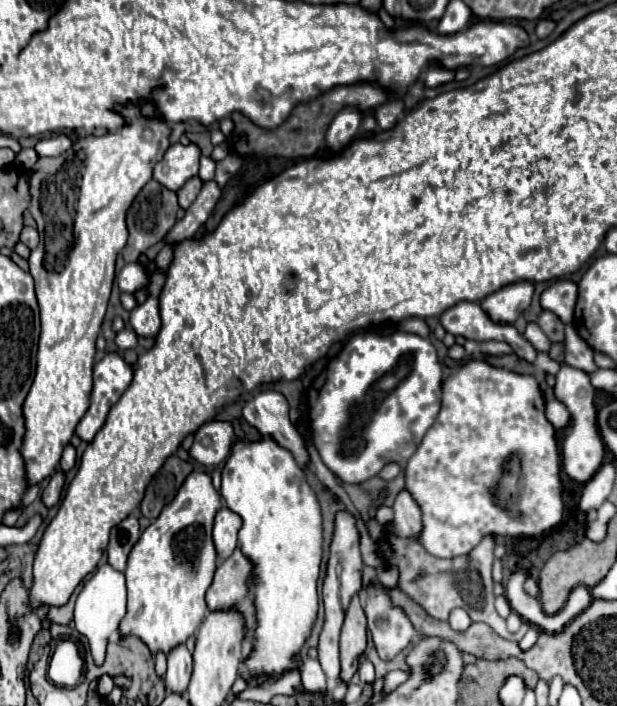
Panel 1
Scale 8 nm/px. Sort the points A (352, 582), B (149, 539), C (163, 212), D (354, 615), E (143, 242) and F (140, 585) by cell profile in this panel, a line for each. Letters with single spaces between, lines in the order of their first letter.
A
B F
C E
D

